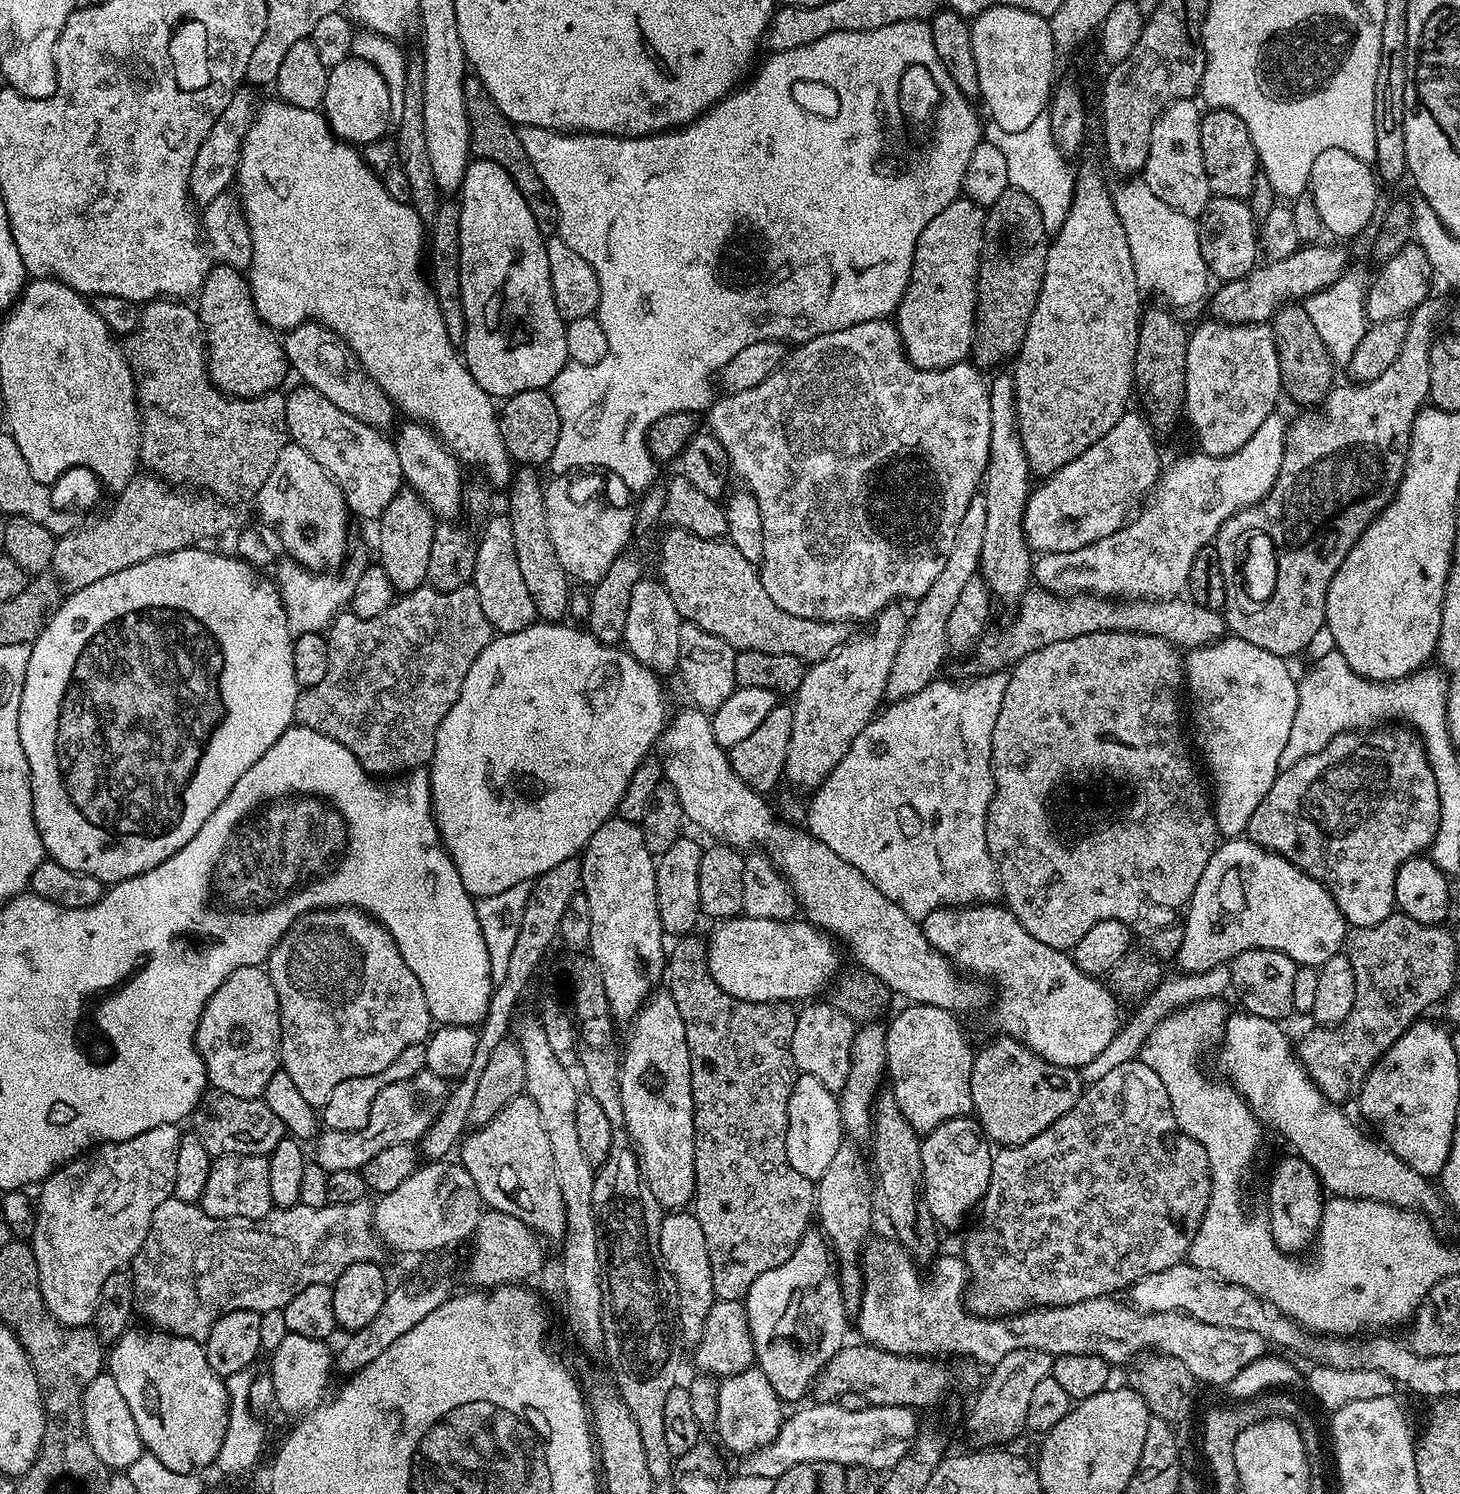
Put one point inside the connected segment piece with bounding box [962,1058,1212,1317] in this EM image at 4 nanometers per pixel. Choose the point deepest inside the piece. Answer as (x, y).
(1150, 1184)

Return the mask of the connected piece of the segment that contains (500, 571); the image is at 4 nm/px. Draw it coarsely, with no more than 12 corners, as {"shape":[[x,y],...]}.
{"shape":[[494,517],[478,536],[471,585],[497,633],[537,623],[514,530]]}

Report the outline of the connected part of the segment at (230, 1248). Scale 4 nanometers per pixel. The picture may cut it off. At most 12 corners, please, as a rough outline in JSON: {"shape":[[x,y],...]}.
{"shape":[[170,1198],[136,1312],[203,1342],[382,1253],[367,1199],[260,1220]]}

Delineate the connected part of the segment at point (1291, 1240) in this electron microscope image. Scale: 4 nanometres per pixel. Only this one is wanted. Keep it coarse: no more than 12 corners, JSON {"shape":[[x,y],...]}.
{"shape":[[1310,1162],[1272,1168],[1266,1219],[1276,1245],[1317,1239],[1326,1196]]}

